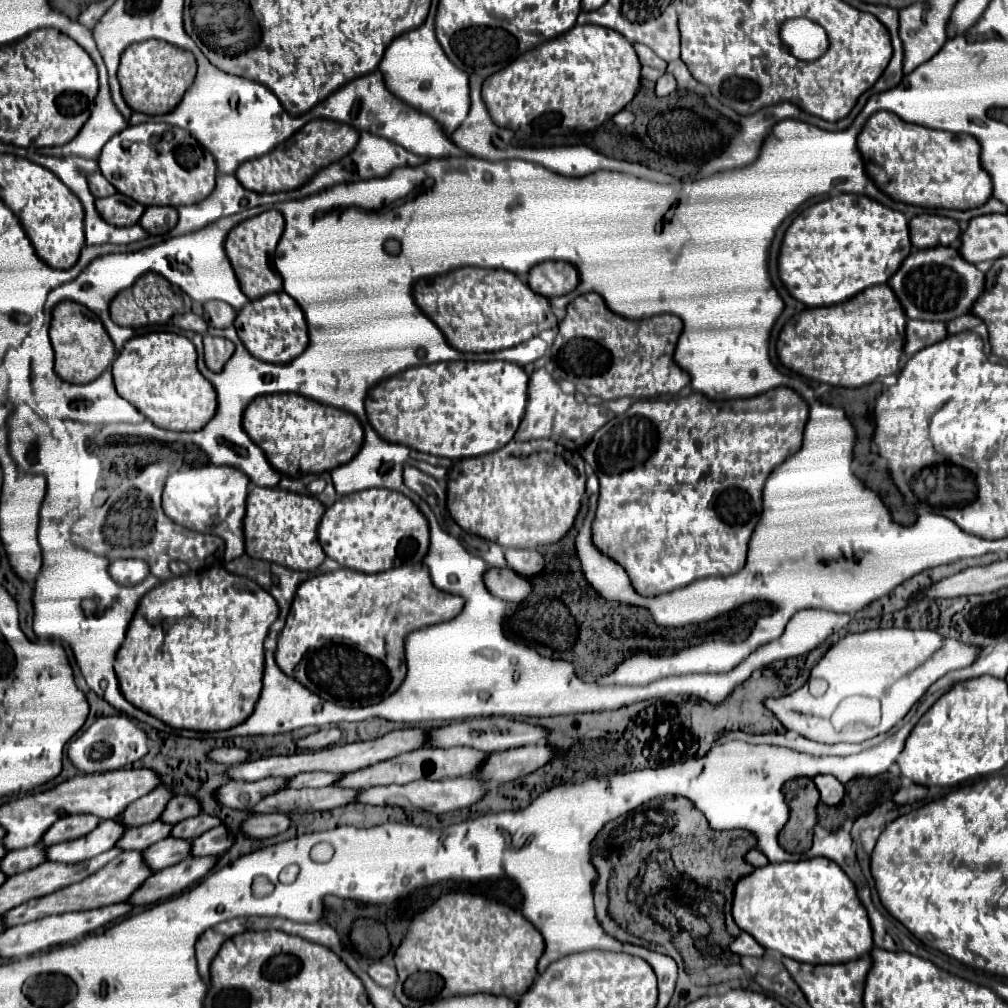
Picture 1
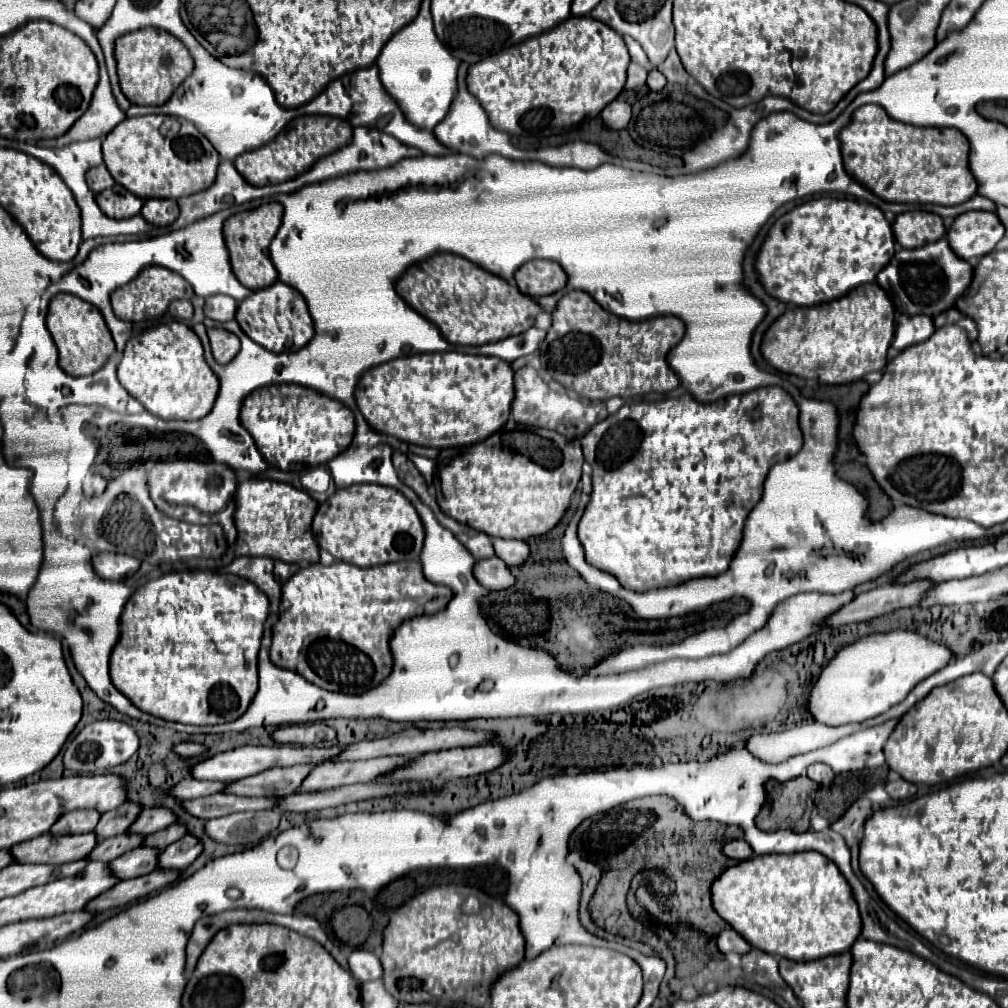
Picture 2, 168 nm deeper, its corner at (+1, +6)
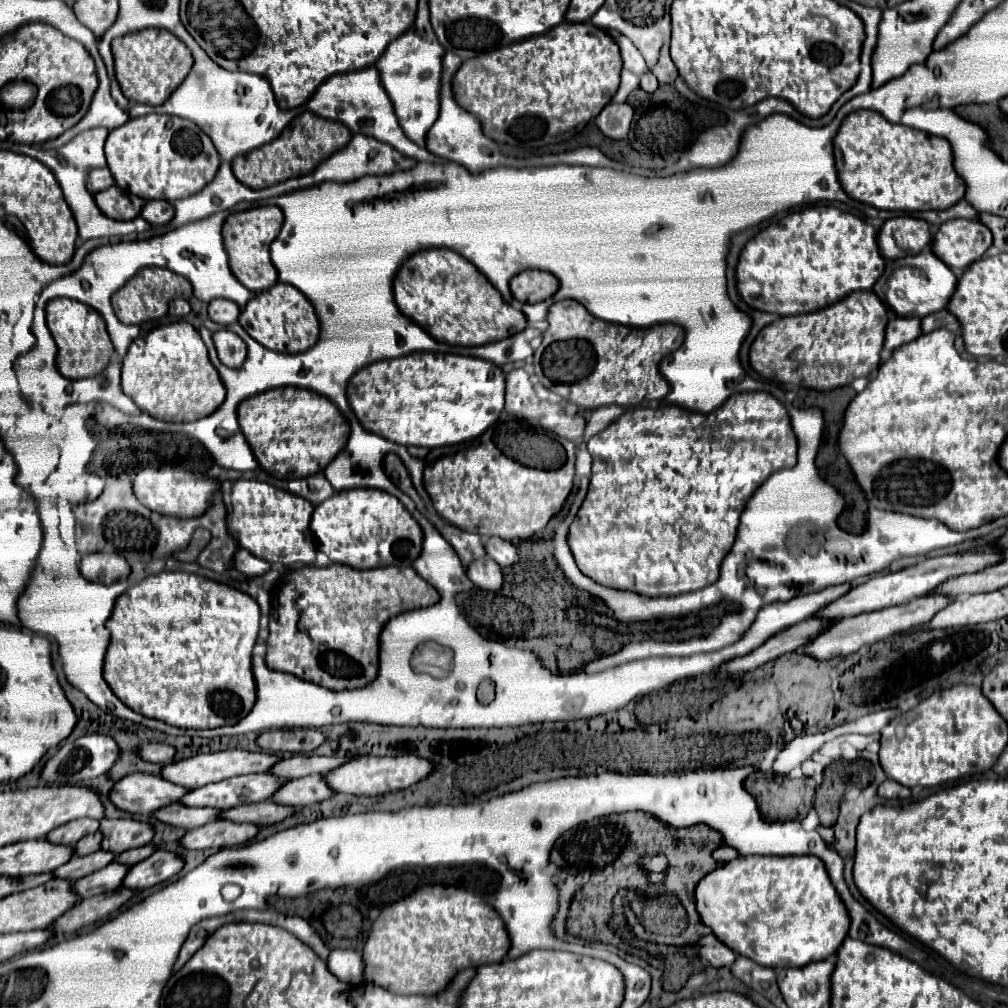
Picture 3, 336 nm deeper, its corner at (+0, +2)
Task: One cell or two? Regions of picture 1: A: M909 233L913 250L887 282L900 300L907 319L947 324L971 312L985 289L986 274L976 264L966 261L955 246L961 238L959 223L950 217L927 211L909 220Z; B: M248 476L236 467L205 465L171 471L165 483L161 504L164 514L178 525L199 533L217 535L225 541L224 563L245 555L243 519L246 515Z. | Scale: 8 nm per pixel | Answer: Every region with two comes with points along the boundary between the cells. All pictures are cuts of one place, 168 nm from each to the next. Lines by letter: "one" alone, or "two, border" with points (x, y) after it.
A: two, border (954, 245), (940, 244), (927, 248), (913, 248)
B: one

